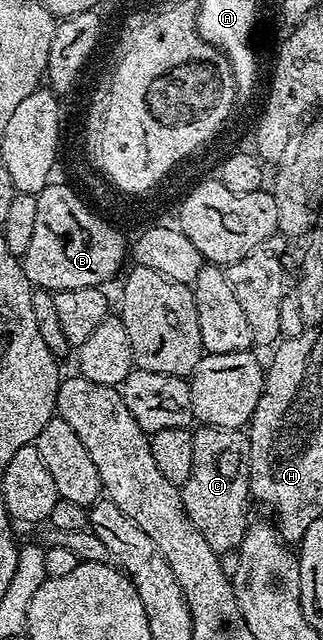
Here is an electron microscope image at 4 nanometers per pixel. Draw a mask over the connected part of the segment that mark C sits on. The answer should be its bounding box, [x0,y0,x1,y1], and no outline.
[180,426,248,553]

